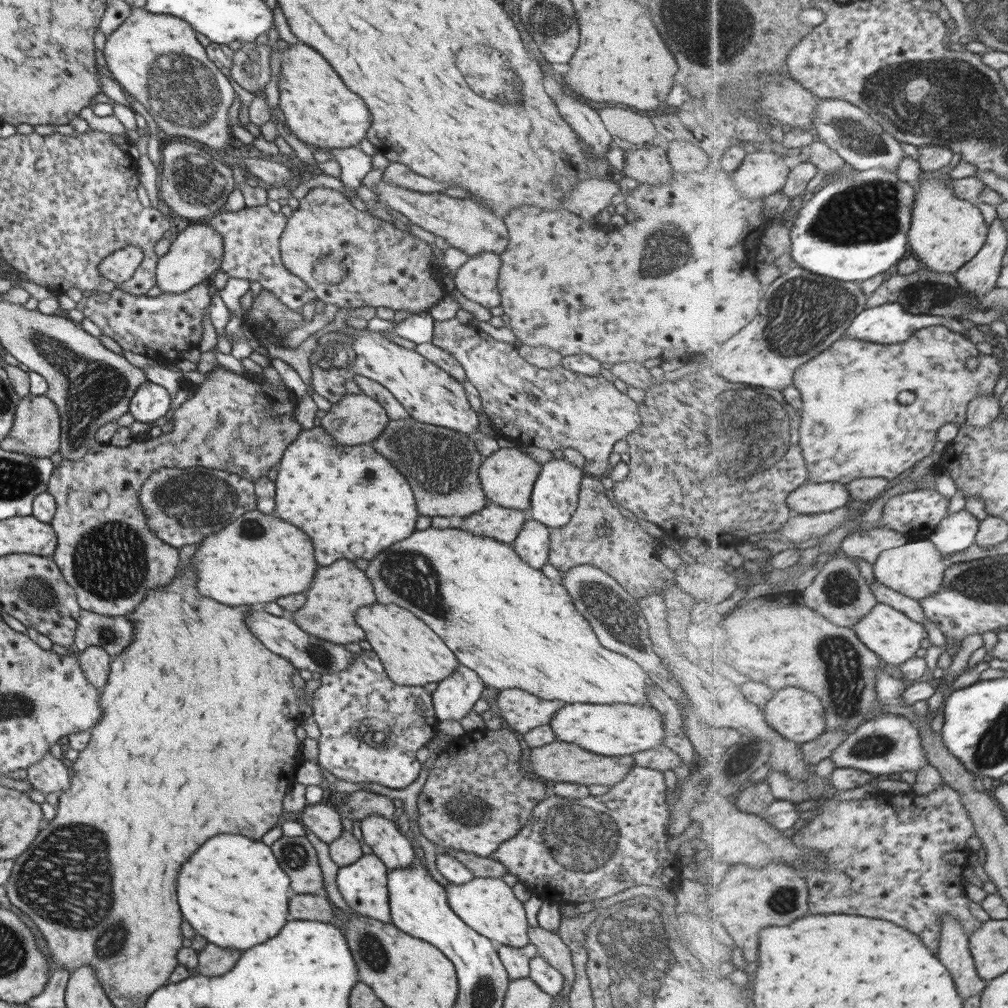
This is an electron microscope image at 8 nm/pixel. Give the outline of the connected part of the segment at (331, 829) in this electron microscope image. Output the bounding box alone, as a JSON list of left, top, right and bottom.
[301,803,341,844]

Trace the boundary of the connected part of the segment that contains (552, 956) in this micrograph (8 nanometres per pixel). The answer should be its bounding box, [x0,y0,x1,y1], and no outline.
[527,925,575,991]

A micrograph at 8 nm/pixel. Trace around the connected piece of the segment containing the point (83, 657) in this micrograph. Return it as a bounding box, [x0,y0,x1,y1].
[77,647,111,690]

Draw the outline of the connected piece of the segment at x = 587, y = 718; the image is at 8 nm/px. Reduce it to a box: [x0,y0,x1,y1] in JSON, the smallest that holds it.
[549,703,665,757]

